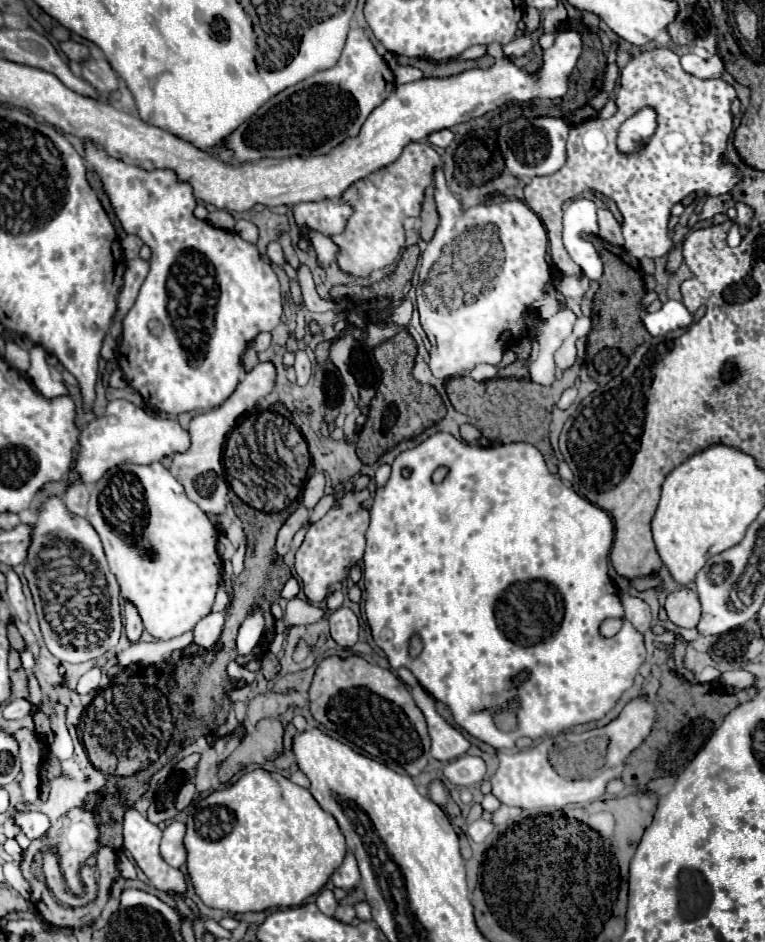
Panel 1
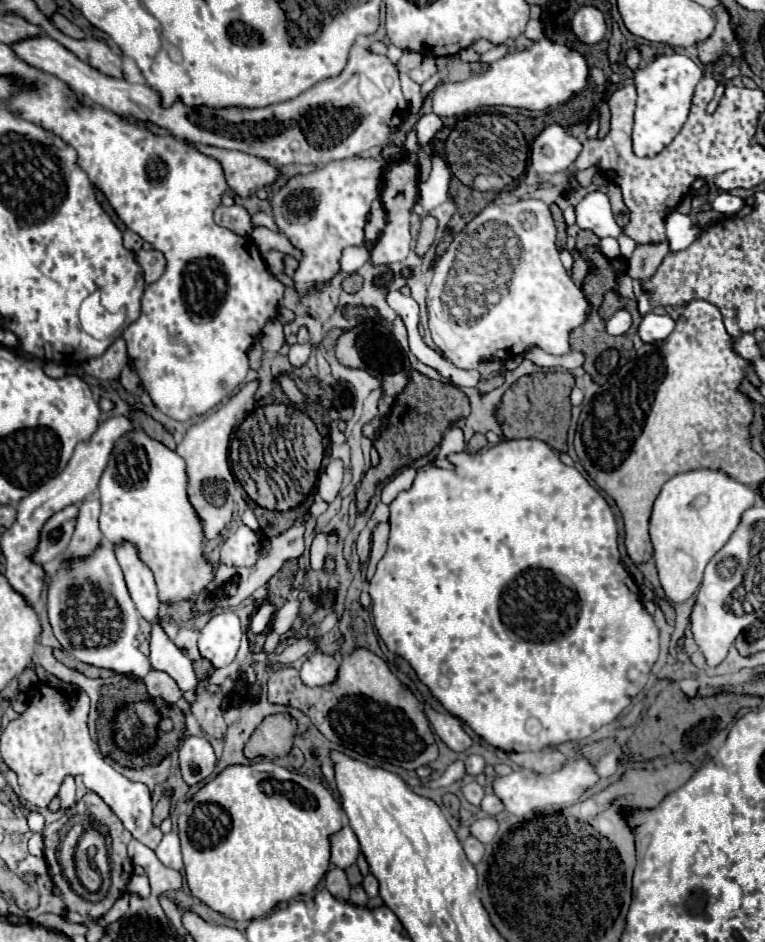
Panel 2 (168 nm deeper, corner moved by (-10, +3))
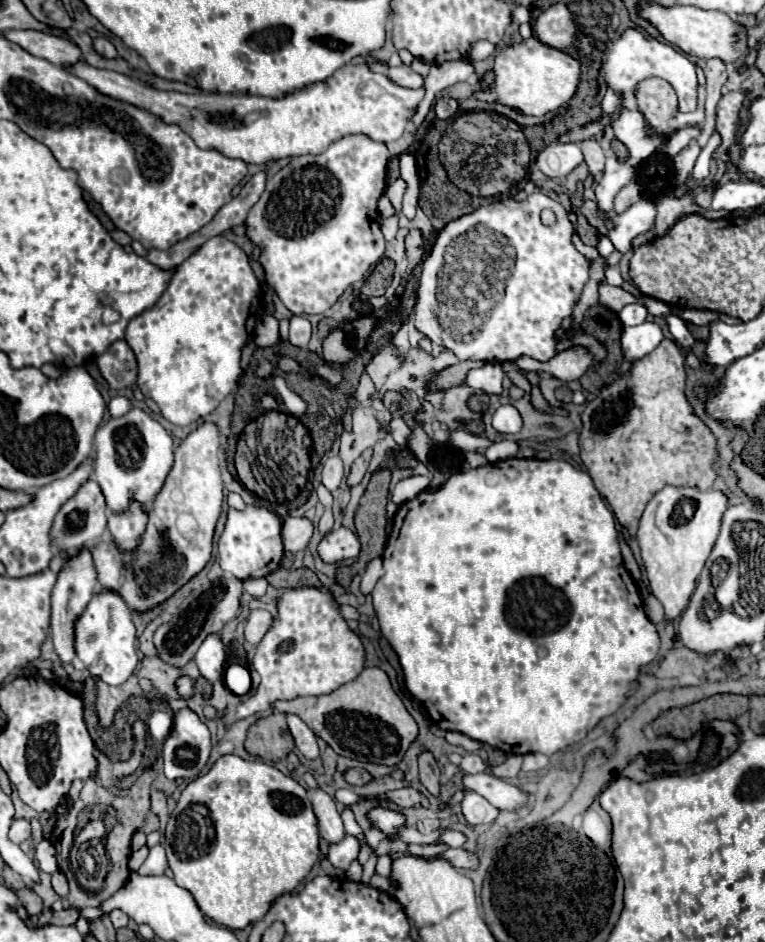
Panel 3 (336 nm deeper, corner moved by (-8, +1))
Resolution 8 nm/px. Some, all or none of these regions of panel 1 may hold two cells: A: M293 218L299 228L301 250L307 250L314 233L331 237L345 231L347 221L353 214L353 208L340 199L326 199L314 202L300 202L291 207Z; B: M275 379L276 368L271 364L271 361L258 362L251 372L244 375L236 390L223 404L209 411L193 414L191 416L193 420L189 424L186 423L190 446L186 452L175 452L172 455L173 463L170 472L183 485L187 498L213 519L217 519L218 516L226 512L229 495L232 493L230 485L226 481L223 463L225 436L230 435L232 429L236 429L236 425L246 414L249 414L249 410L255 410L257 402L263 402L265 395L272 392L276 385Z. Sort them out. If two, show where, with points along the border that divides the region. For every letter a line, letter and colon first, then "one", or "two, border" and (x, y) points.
A: one
B: one

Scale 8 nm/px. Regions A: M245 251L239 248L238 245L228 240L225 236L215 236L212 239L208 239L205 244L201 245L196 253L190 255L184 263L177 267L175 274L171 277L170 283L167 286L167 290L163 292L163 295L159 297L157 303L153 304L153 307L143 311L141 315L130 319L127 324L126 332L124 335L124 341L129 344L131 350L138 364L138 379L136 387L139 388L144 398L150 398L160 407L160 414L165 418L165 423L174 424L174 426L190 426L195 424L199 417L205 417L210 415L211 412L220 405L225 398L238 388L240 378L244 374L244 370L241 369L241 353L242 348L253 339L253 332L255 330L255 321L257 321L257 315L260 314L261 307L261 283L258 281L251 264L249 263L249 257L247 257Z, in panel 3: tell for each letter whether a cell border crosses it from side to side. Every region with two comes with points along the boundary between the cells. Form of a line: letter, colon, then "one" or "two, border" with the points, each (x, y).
A: one

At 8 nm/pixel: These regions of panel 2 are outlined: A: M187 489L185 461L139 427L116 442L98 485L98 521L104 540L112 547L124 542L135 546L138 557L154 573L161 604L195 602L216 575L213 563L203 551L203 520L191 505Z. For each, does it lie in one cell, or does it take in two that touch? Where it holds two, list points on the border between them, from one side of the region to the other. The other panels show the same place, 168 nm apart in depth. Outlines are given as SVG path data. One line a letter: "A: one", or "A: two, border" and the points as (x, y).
A: one

